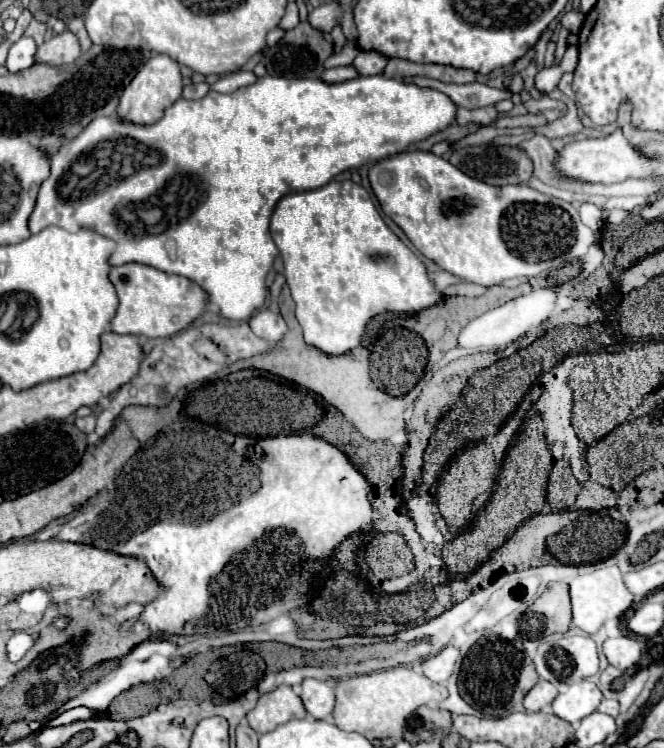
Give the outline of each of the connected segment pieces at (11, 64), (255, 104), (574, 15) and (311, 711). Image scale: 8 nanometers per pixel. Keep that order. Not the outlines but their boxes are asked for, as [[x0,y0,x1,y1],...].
[[7,36,37,72],[29,74,457,322],[561,12,583,34],[299,678,335,720]]

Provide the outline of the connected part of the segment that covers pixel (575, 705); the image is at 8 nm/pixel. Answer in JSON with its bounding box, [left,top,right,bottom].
[551,680,603,724]

